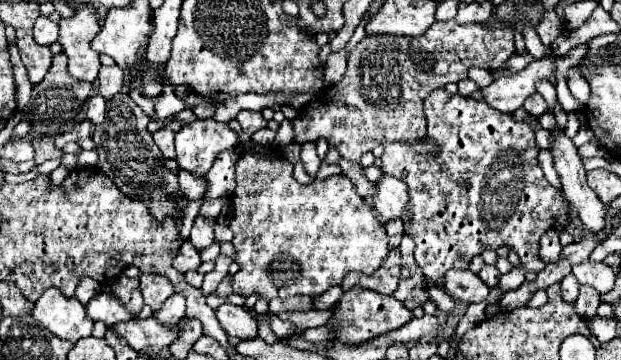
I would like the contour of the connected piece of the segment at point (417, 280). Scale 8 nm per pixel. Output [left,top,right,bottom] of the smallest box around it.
[395,235,427,309]

